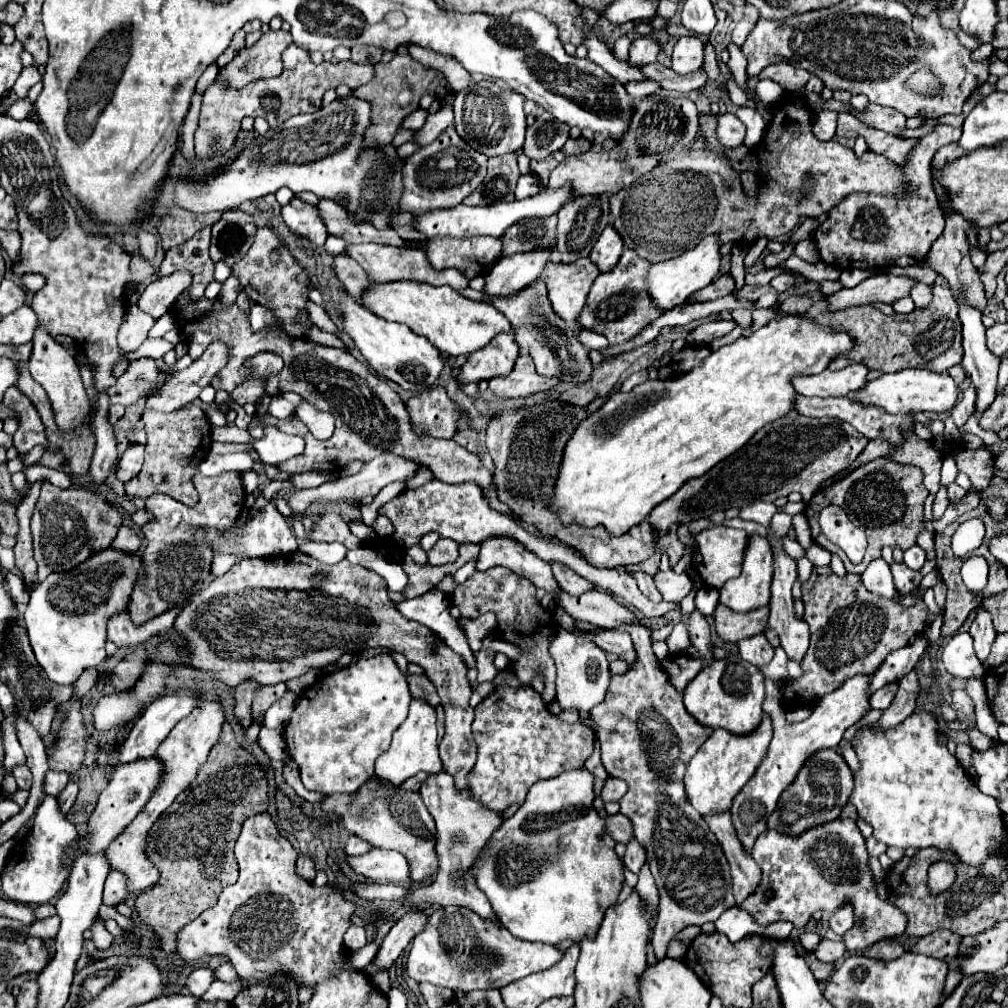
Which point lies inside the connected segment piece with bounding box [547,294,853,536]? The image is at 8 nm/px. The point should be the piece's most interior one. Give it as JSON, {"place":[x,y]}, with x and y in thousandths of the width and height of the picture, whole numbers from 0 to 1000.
{"place":[633,445]}

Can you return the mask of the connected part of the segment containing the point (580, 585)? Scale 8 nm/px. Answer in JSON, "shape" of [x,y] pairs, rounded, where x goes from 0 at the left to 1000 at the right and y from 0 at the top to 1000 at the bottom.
{"shape":[[[547,560],[547,563],[549,563],[549,571],[555,577],[555,581],[566,591],[576,591],[578,587],[584,587],[590,583],[584,575],[578,575],[574,569],[566,567],[566,563],[559,560]]]}

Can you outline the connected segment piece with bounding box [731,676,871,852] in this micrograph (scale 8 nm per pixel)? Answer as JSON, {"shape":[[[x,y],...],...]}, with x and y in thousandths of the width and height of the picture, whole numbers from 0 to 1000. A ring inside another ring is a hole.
{"shape":[[[846,671],[842,673],[834,683],[830,683],[828,687],[816,690],[805,710],[799,716],[793,718],[783,718],[779,714],[777,702],[771,694],[771,688],[775,688],[775,677],[769,675],[759,675],[759,696],[757,696],[757,706],[765,712],[767,716],[767,734],[763,740],[761,750],[757,752],[757,758],[753,758],[751,766],[747,768],[747,772],[735,782],[735,786],[729,790],[727,800],[725,800],[725,810],[727,810],[727,819],[731,821],[731,829],[735,833],[735,837],[739,839],[739,843],[743,845],[747,841],[749,831],[761,821],[761,810],[769,804],[771,794],[775,790],[775,786],[787,776],[787,772],[791,770],[791,766],[795,764],[797,756],[809,748],[814,742],[830,742],[832,734],[836,732],[838,724],[846,718],[850,718],[858,706],[862,704],[862,679],[864,679],[864,671]],[[743,798],[743,808],[747,810],[735,810],[735,804]]]}

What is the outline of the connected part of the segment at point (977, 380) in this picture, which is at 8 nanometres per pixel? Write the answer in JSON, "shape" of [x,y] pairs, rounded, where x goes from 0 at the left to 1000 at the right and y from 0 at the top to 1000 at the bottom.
{"shape":[[[959,300],[951,302],[951,315],[955,321],[953,363],[969,387],[967,405],[971,411],[975,411],[983,397],[987,397],[991,367],[991,355],[987,355],[987,351],[983,351],[977,343],[977,323],[973,319],[973,313],[975,312],[963,306]]]}

